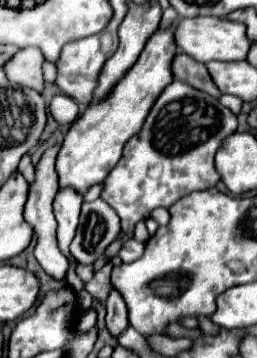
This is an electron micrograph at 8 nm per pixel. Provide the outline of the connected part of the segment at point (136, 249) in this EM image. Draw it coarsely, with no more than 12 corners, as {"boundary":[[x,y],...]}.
{"boundary":[[130,238],[120,248],[122,262],[142,256],[144,244]]}

